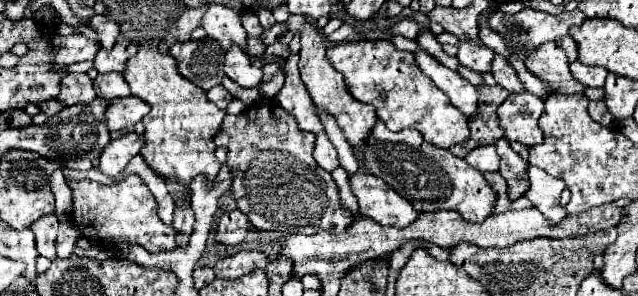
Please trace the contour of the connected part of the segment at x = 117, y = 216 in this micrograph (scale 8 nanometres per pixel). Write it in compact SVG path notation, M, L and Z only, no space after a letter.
M132 173L120 183L102 185L94 181L74 181L70 183L72 199L74 199L74 213L72 224L79 230L79 237L86 238L91 245L97 245L101 239L114 245L120 241L136 243L144 247L148 253L164 253L172 251L178 243L178 233L172 225L166 225L158 217L158 201L146 187L140 175Z

